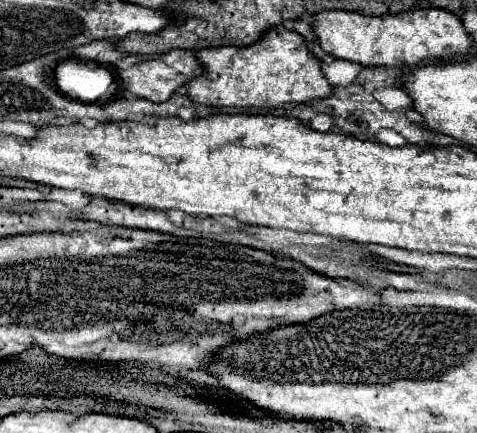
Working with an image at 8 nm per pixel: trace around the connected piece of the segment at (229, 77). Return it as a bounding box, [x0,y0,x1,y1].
[185,25,333,107]

